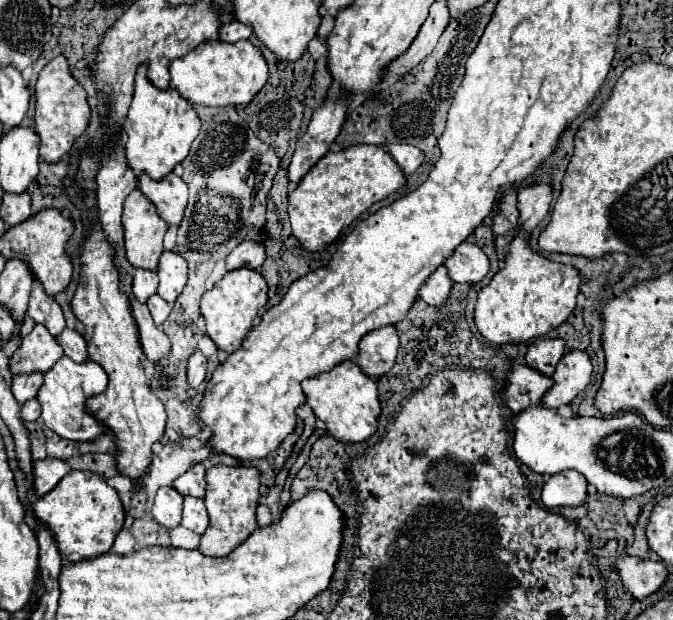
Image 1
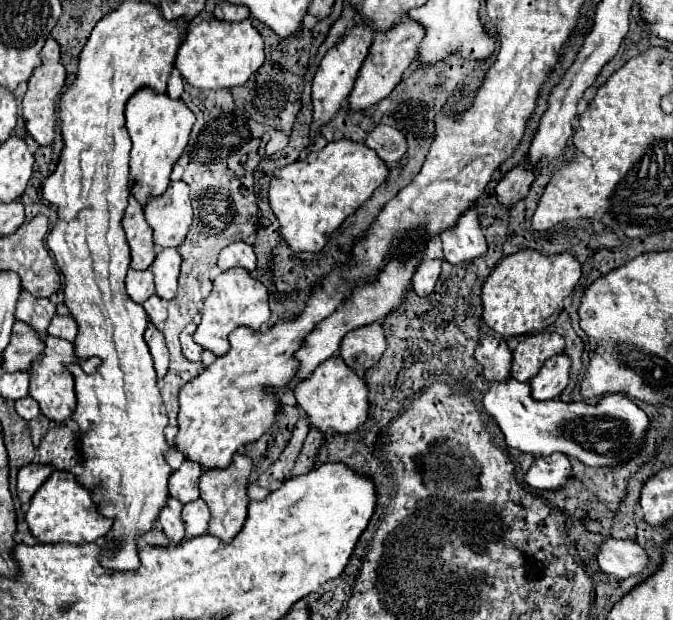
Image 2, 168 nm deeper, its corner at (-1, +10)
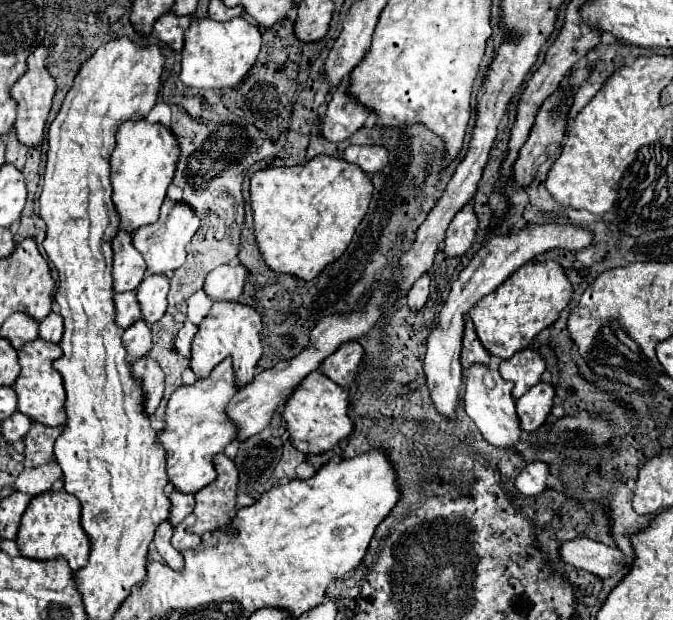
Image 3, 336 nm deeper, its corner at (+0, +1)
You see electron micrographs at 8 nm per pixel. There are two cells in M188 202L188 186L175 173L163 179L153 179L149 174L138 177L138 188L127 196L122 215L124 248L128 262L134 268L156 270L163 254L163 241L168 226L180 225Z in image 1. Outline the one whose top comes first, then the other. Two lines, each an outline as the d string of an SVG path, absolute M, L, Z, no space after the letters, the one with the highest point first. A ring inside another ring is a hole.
M169 172L163 179L153 179L149 174L138 177L138 188L155 205L160 218L168 226L180 225L188 202L188 186L175 173Z
M139 188L127 196L124 203L122 215L122 226L124 229L124 248L128 262L134 268L143 270L156 270L159 264L159 258L163 254L163 241L167 233L168 224L160 218L155 205L148 197L142 193Z

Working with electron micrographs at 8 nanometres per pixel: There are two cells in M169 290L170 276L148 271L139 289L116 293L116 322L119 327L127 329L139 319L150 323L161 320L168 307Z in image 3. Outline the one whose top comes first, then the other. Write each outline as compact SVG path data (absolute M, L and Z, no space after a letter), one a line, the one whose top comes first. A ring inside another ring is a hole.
M145 273L138 289L138 300L142 310L142 319L158 322L163 318L168 307L170 276L165 274Z
M138 289L116 293L114 296L117 310L116 322L119 327L127 329L134 322L142 319L142 310L138 300Z

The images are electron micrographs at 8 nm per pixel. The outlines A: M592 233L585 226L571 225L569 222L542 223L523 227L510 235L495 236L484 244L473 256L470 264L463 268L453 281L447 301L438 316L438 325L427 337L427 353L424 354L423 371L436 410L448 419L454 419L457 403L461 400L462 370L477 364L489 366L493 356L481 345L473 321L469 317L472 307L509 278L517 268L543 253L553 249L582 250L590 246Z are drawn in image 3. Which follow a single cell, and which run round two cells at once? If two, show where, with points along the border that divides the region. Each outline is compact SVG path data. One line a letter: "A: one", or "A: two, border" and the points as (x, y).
A: two, border (468, 315), (464, 318), (462, 349), (460, 351), (460, 363), (464, 368)

